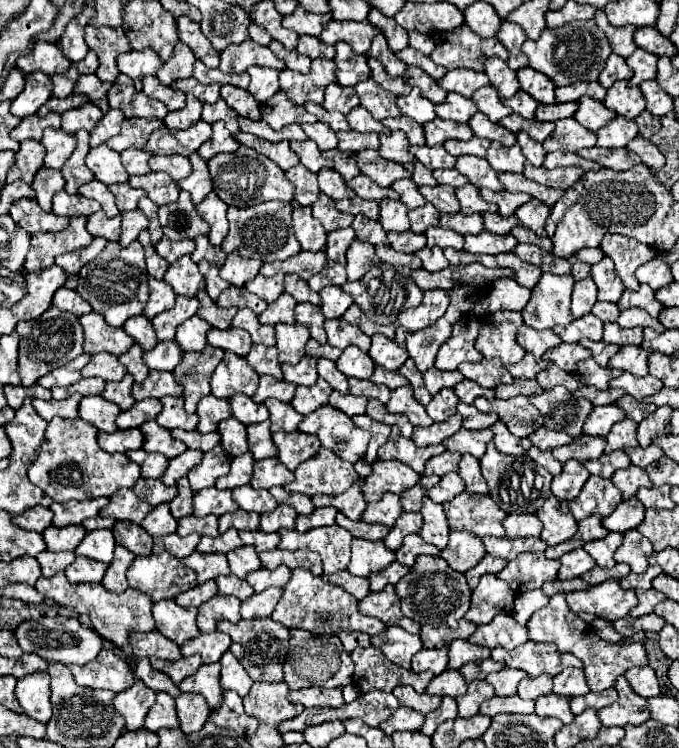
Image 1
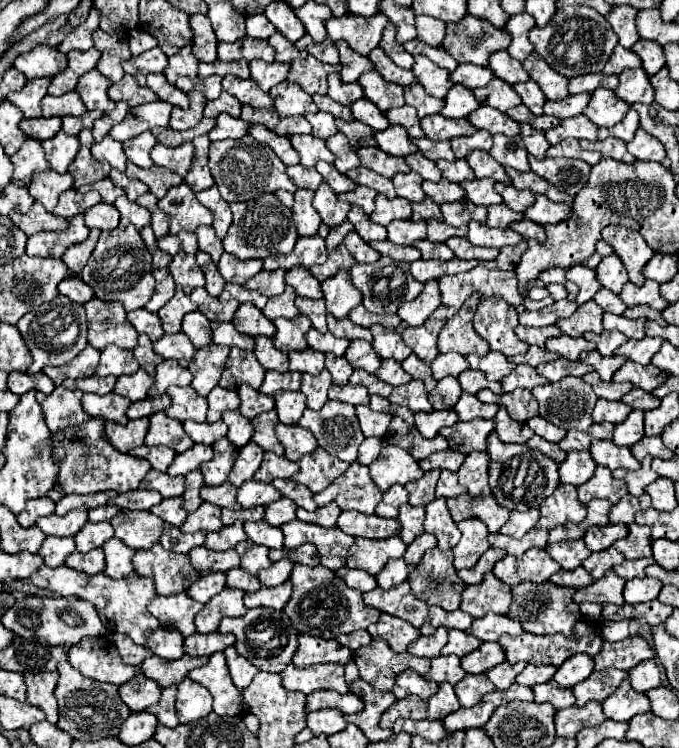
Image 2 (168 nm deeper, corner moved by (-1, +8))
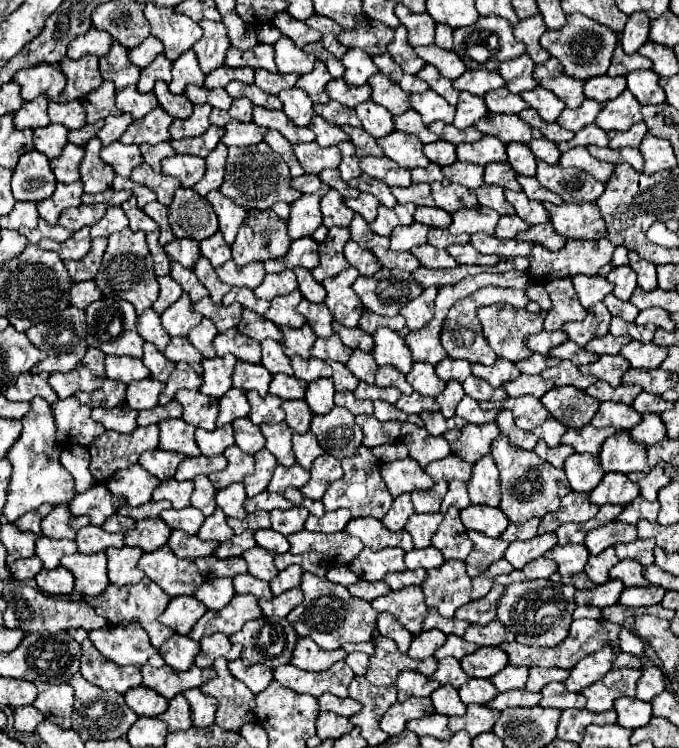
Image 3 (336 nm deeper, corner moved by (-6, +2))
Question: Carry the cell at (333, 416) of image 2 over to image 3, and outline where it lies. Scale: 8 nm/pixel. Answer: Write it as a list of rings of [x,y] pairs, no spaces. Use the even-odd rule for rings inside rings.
[[[334,407],[326,415],[314,415],[310,431],[316,435],[320,447],[336,459],[356,455],[364,437],[354,415],[342,407]]]

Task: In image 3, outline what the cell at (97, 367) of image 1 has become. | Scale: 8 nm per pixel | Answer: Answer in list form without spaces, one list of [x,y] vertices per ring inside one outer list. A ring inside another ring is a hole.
[[[106,357],[106,377],[108,379],[116,379],[122,383],[132,383],[132,381],[140,381],[150,377],[146,365],[140,359],[134,357]]]

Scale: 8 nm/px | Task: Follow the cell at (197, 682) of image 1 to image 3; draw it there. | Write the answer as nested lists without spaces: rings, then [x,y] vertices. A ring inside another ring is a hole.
[[[218,657],[214,669],[216,677],[200,685],[200,689],[218,701],[216,723],[222,729],[240,731],[244,723],[256,721],[254,695],[246,689],[246,685],[232,677],[232,673],[228,671],[228,661],[224,657]]]

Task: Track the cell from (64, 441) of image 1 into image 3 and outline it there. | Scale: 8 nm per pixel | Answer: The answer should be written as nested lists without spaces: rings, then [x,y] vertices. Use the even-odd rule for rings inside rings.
[[[132,465],[128,469],[116,471],[108,481],[104,481],[104,485],[112,495],[124,497],[130,507],[138,507],[152,499],[152,491],[156,485],[160,485],[160,481],[140,465]]]

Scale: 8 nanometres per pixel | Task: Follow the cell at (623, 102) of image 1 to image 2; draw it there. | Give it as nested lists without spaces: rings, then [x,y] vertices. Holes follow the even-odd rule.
[[[627,69],[619,75],[619,87],[615,89],[617,97],[633,103],[651,103],[653,101],[653,87],[649,77],[643,69]]]

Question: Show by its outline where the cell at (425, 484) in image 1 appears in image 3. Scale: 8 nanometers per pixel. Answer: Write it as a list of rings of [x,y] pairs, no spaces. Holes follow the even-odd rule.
[[[438,481],[428,491],[412,491],[412,503],[414,503],[416,513],[438,513],[446,489],[448,489],[448,483]]]

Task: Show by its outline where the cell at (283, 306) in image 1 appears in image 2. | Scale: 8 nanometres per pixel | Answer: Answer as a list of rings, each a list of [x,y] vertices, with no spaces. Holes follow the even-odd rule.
[[[287,285],[285,291],[283,291],[283,295],[271,297],[271,299],[267,301],[267,305],[265,305],[265,309],[263,309],[263,315],[265,315],[267,319],[271,319],[271,321],[277,319],[277,317],[295,319],[295,317],[299,315],[299,309],[295,307],[295,297],[297,297],[295,289]]]

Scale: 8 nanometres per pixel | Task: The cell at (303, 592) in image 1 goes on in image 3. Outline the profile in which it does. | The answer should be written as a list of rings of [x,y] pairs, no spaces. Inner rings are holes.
[[[312,573],[302,575],[300,589],[304,591],[304,601],[294,607],[286,617],[300,637],[314,639],[322,649],[338,649],[344,643],[372,641],[378,611],[372,609],[368,601],[352,597],[344,585],[332,583],[326,577],[318,577]]]

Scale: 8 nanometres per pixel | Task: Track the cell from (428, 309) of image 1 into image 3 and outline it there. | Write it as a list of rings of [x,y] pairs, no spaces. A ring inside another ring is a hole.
[[[426,287],[420,297],[412,299],[408,305],[400,309],[400,315],[406,317],[406,325],[410,331],[422,329],[432,319],[432,305],[436,293],[438,293],[436,287]]]

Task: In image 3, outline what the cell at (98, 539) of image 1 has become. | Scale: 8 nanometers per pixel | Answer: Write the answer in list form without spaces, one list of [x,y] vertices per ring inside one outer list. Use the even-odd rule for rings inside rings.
[[[86,525],[84,529],[80,529],[76,543],[78,543],[78,553],[94,555],[106,551],[108,547],[122,547],[124,533],[106,533],[102,527]]]

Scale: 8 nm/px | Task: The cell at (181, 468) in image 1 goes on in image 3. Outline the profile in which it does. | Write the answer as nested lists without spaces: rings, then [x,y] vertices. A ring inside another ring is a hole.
[[[214,455],[214,457],[186,457],[182,465],[178,467],[174,479],[176,481],[186,481],[194,479],[196,475],[210,475],[212,471],[222,471],[226,467],[226,457],[224,455]]]

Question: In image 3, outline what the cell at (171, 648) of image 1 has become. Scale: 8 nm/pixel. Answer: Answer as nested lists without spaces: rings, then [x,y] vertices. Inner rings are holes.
[[[176,633],[168,641],[164,641],[158,651],[160,651],[162,659],[166,661],[166,665],[170,665],[172,669],[184,671],[194,663],[194,657],[200,651],[200,647],[190,637],[182,637]]]

